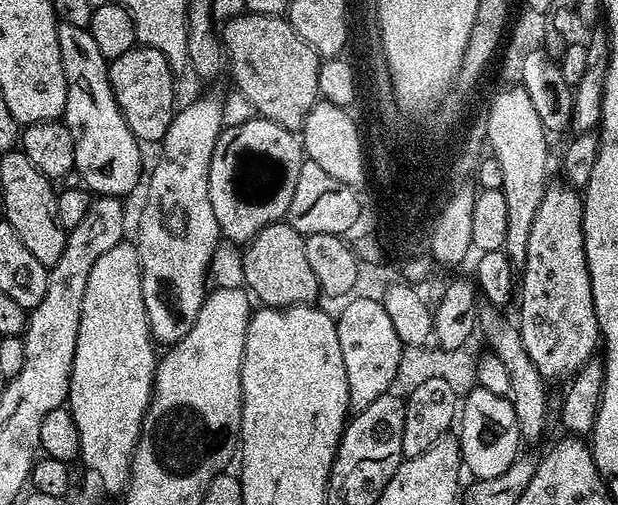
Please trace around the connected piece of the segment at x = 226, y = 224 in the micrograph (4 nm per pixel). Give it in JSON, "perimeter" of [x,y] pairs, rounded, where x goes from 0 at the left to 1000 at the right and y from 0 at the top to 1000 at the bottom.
{"perimeter":[[[413,228],[403,234],[401,240],[385,246],[385,250],[364,253],[361,261],[358,261],[356,273],[350,277],[346,307],[340,315],[340,331],[337,333],[337,384],[340,386],[340,410],[346,410],[346,434],[353,434],[353,450],[356,451],[358,463],[361,463],[367,475],[371,469],[375,477],[400,481],[417,465],[417,457],[424,457],[424,450],[430,450],[437,442],[464,432],[469,394],[476,394],[476,368],[482,362],[482,339],[489,339],[494,317],[495,305],[487,273],[481,269],[474,257],[456,251],[437,236]]]}

